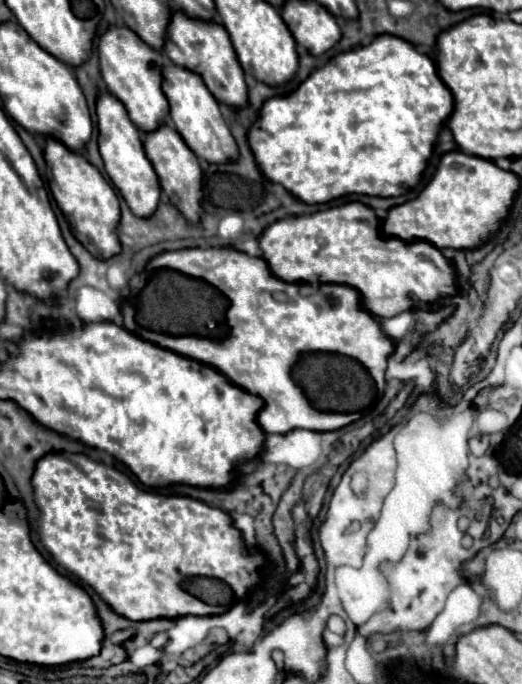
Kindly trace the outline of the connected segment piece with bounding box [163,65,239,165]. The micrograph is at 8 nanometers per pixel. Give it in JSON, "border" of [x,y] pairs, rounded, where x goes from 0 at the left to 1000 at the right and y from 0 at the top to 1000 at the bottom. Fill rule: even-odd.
{"border":[[[324,95],[312,101],[312,136],[324,145],[324,174],[362,218],[389,235],[404,241],[446,238],[458,230],[454,209],[423,168],[420,151],[400,136],[385,113],[362,101],[347,101],[339,95]]]}

